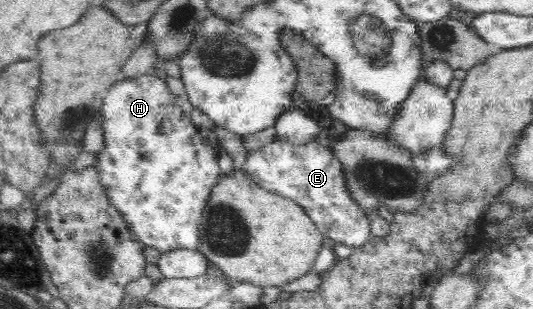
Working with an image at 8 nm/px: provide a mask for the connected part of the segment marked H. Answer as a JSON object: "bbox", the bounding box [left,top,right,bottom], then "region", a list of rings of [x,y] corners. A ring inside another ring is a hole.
{"bbox":[98,74,221,254],"region":[[[143,74],[135,80],[118,80],[109,88],[102,102],[104,146],[98,153],[101,185],[113,204],[129,223],[135,238],[146,247],[153,247],[161,254],[173,249],[199,251],[198,224],[202,210],[207,206],[211,190],[221,172],[217,163],[218,149],[205,150],[203,136],[193,126],[188,114],[176,104],[166,82],[154,74]]]}

